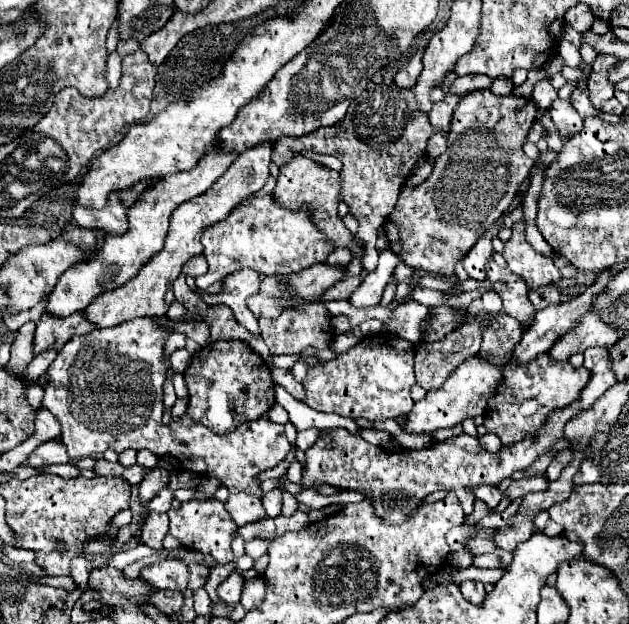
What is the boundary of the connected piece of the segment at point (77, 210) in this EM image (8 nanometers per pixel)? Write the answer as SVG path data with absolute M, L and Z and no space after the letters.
M110 193L110 205L106 205L106 209L82 209L80 205L74 205L72 217L80 227L96 227L104 233L124 233L128 229L126 207L116 193Z

